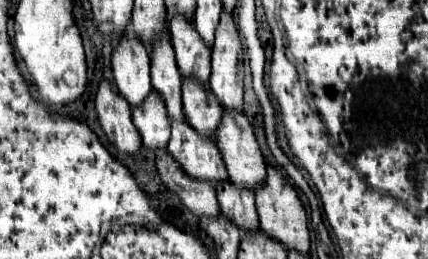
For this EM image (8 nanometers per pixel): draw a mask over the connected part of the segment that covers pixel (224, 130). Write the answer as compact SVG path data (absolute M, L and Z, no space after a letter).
M222 111L222 123L218 125L216 143L218 143L218 149L224 155L228 175L230 175L230 179L234 183L244 185L244 187L248 187L252 191L260 183L264 183L264 179L266 179L266 163L264 163L262 151L258 147L254 127L250 125L250 121L248 121L248 117L246 117L244 111Z

